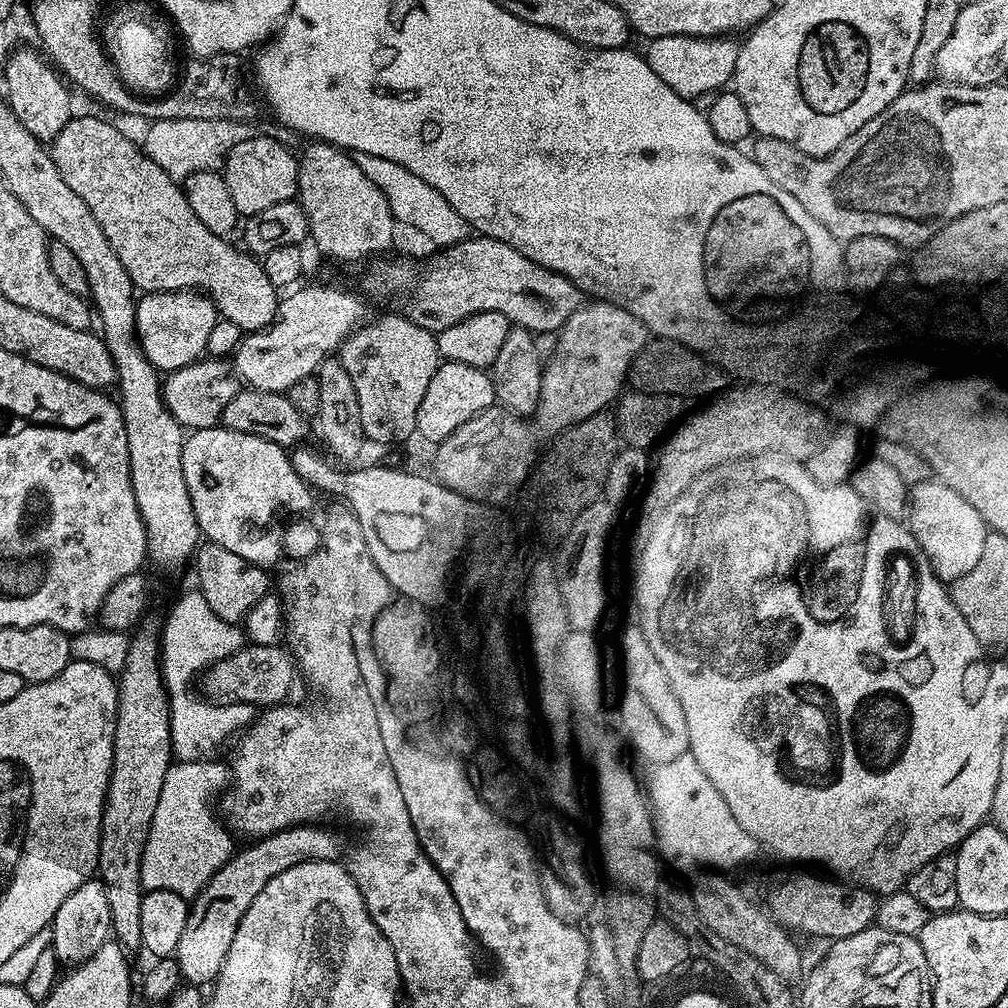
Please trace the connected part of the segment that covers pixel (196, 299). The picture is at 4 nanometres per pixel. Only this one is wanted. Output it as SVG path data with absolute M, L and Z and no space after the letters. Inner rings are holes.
M199 290L149 292L136 300L136 340L144 357L161 373L167 374L205 355L210 330L217 319L214 302Z

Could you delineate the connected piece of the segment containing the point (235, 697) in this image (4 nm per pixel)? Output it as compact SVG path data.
M245 643L236 652L222 658L203 673L203 695L217 702L248 704L251 706L275 706L289 699L288 691L298 679L294 661L283 647L276 644L258 645Z

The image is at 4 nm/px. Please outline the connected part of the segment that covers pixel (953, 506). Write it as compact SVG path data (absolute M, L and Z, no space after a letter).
M929 478L911 489L906 524L918 546L922 546L936 577L945 582L962 578L974 570L978 558L982 558L982 546L986 546L990 531L982 514L978 514L966 498L954 494L954 490L935 478Z

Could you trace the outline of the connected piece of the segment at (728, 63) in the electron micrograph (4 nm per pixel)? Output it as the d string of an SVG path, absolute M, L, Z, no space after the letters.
M724 34L653 36L647 41L648 49L643 49L642 55L650 70L654 70L670 90L685 98L697 98L703 92L712 94L723 89L727 85L724 83L735 77L740 44L728 39L732 38Z

